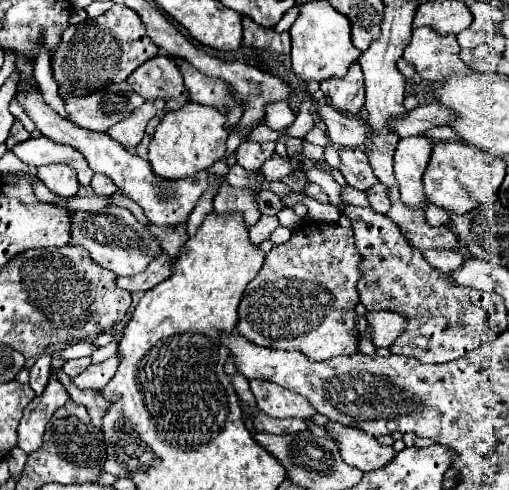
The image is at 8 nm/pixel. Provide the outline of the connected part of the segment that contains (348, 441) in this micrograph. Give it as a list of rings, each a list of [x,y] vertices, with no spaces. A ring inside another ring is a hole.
[[[332,420],[324,428],[336,440],[340,456],[362,472],[370,472],[388,464],[388,460],[392,460],[392,456],[396,454],[392,446],[380,444],[374,436],[362,432],[360,428],[342,426]]]

